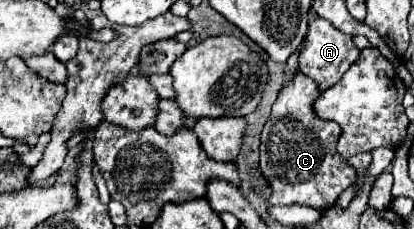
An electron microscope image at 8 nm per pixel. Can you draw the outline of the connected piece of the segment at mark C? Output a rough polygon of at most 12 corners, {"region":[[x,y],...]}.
{"region":[[297,74],[261,132],[271,204],[329,208],[355,182],[341,128]]}

